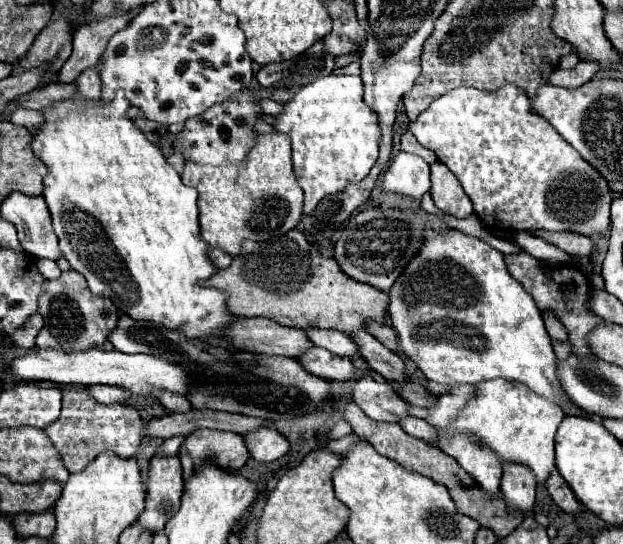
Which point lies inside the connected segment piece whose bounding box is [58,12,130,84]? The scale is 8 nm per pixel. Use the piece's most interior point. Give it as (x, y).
(89, 42)

